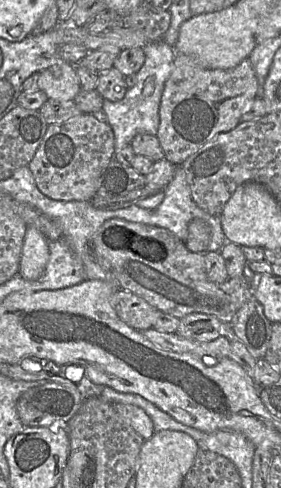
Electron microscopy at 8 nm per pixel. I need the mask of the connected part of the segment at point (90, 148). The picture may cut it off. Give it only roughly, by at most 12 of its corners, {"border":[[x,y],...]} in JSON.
{"border":[[82,113],[48,125],[29,163],[47,197],[91,201],[114,132]]}

